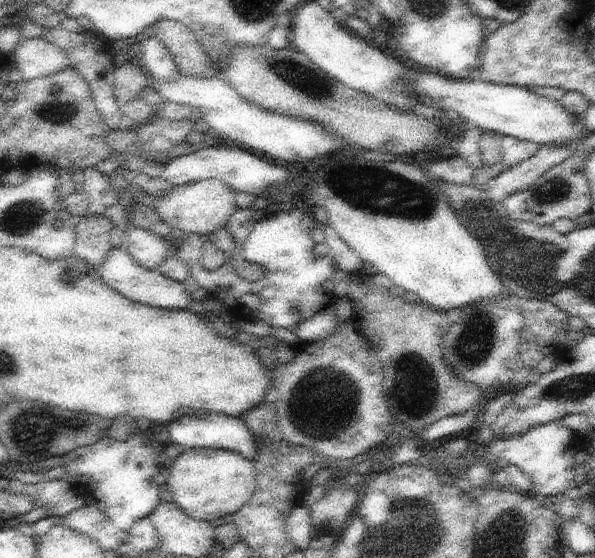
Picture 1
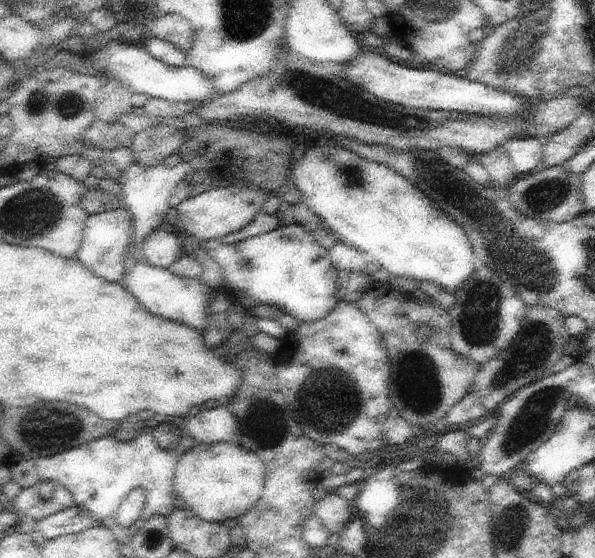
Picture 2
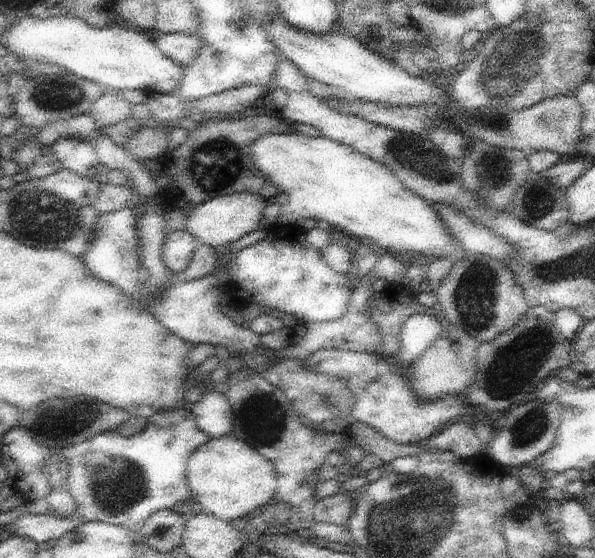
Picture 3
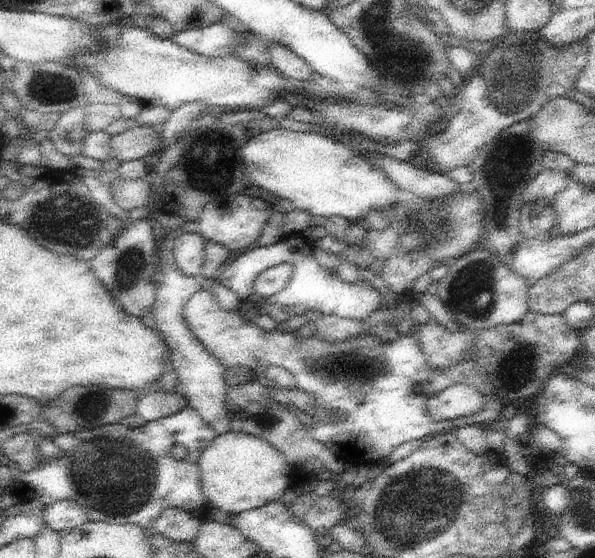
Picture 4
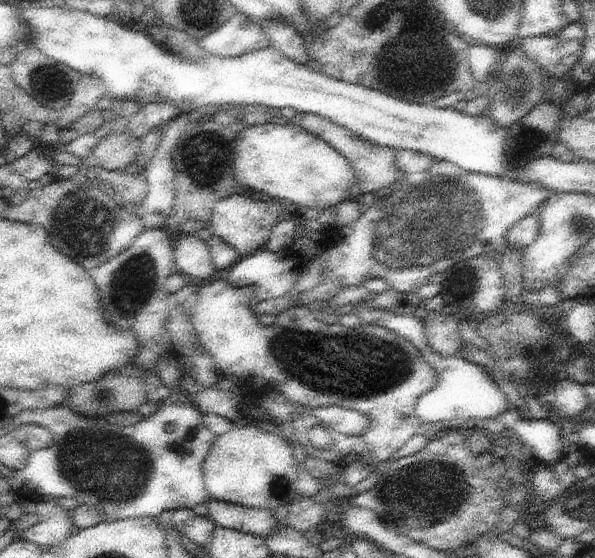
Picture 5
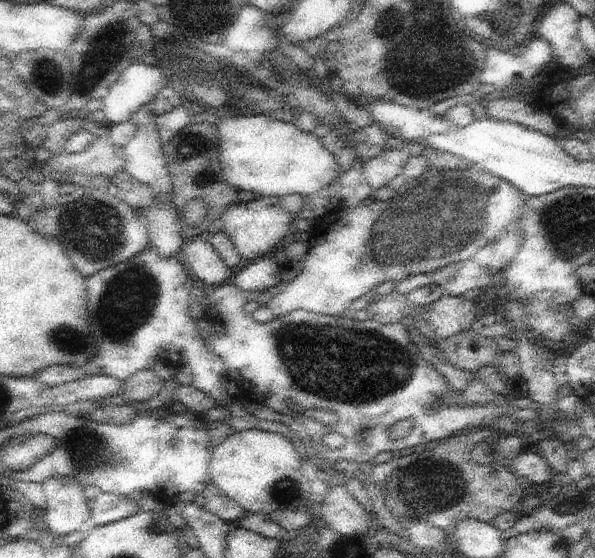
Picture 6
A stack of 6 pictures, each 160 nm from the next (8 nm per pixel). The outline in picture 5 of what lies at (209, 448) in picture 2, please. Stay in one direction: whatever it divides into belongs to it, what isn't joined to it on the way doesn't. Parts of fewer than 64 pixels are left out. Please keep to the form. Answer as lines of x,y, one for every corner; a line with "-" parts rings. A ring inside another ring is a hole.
242,425
230,432
217,436
211,451
203,464
206,488
212,499
273,511
280,505
288,505
300,500
296,490
298,478
303,473
290,443
279,433
270,433
254,425

